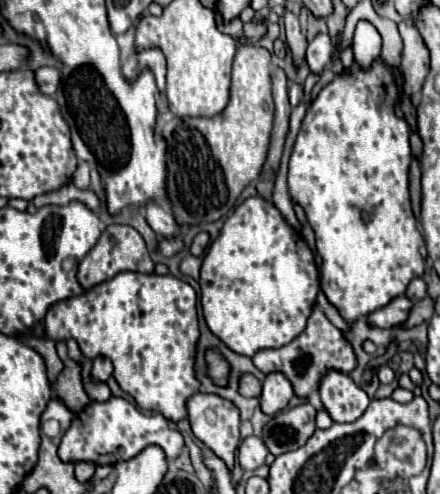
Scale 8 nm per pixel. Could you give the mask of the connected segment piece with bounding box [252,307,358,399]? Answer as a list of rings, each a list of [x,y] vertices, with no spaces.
[[[314,307],[312,315],[308,319],[308,327],[292,343],[288,343],[280,349],[262,349],[252,357],[252,361],[266,375],[276,373],[276,371],[284,373],[298,399],[308,399],[312,393],[318,393],[318,385],[326,373],[340,371],[340,373],[348,375],[358,365],[352,345],[342,335],[342,331],[328,321],[328,317],[322,313],[320,307]]]

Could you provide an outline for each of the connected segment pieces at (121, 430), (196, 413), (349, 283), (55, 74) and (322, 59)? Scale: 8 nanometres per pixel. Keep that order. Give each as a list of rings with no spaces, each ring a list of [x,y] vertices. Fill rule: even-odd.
[[[112,397],[106,403],[92,401],[82,413],[76,415],[70,429],[64,433],[58,455],[62,461],[90,461],[94,465],[114,465],[136,457],[142,449],[158,445],[168,461],[174,461],[184,449],[184,437],[180,431],[170,429],[162,413],[144,413],[126,399]]]
[[[196,393],[188,399],[188,419],[190,419],[194,435],[216,457],[222,457],[222,461],[226,461],[226,467],[232,471],[236,465],[236,449],[240,445],[240,411],[238,411],[238,407],[220,395]]]
[[[382,61],[374,63],[370,71],[362,71],[358,65],[354,65],[350,71],[344,73],[344,77],[334,77],[334,81],[328,83],[318,93],[318,97],[312,101],[312,105],[302,121],[302,127],[300,127],[300,133],[296,137],[294,151],[290,157],[288,189],[290,189],[292,201],[296,201],[304,209],[306,219],[316,233],[316,249],[322,255],[322,267],[324,267],[324,295],[326,295],[328,303],[338,309],[338,313],[342,315],[342,319],[346,323],[354,323],[360,317],[368,317],[370,313],[386,307],[394,297],[406,293],[406,287],[414,277],[422,277],[422,273],[424,273],[424,259],[420,255],[420,247],[424,245],[424,239],[418,231],[418,221],[412,213],[412,203],[410,203],[410,195],[408,195],[408,167],[410,167],[410,159],[412,159],[410,141],[408,141],[410,127],[404,119],[398,119],[394,115],[394,107],[400,99],[400,85],[402,85],[400,77],[390,67],[386,67]]]
[[[40,67],[36,69],[36,81],[44,95],[54,95],[56,89],[60,87],[62,73],[58,67]]]
[[[316,35],[310,43],[308,43],[308,49],[306,49],[306,61],[312,69],[312,73],[320,73],[328,63],[330,63],[330,57],[332,57],[332,43],[330,43],[330,37],[328,35]]]

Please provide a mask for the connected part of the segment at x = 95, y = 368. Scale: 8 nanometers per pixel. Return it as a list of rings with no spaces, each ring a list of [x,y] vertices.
[[[96,357],[94,363],[92,363],[90,377],[92,377],[92,381],[96,381],[96,383],[106,383],[106,381],[110,379],[112,371],[114,371],[114,369],[112,369],[110,359],[106,359],[106,357]]]

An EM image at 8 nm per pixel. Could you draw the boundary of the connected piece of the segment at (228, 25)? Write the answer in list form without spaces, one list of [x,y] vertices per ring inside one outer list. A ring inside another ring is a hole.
[[[216,17],[216,25],[220,31],[232,35],[232,37],[240,37],[242,35],[242,21],[240,17],[234,17],[234,21],[222,21],[222,17]]]

